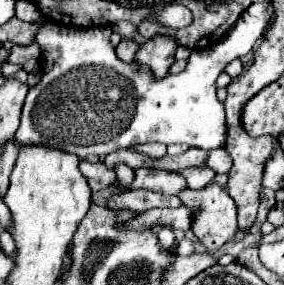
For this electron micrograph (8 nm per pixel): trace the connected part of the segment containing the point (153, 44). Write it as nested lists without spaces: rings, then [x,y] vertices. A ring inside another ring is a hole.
[[[157,34],[139,48],[135,62],[137,64],[147,64],[157,78],[163,78],[169,74],[171,64],[175,62],[175,50],[177,50],[177,40],[167,34]]]

